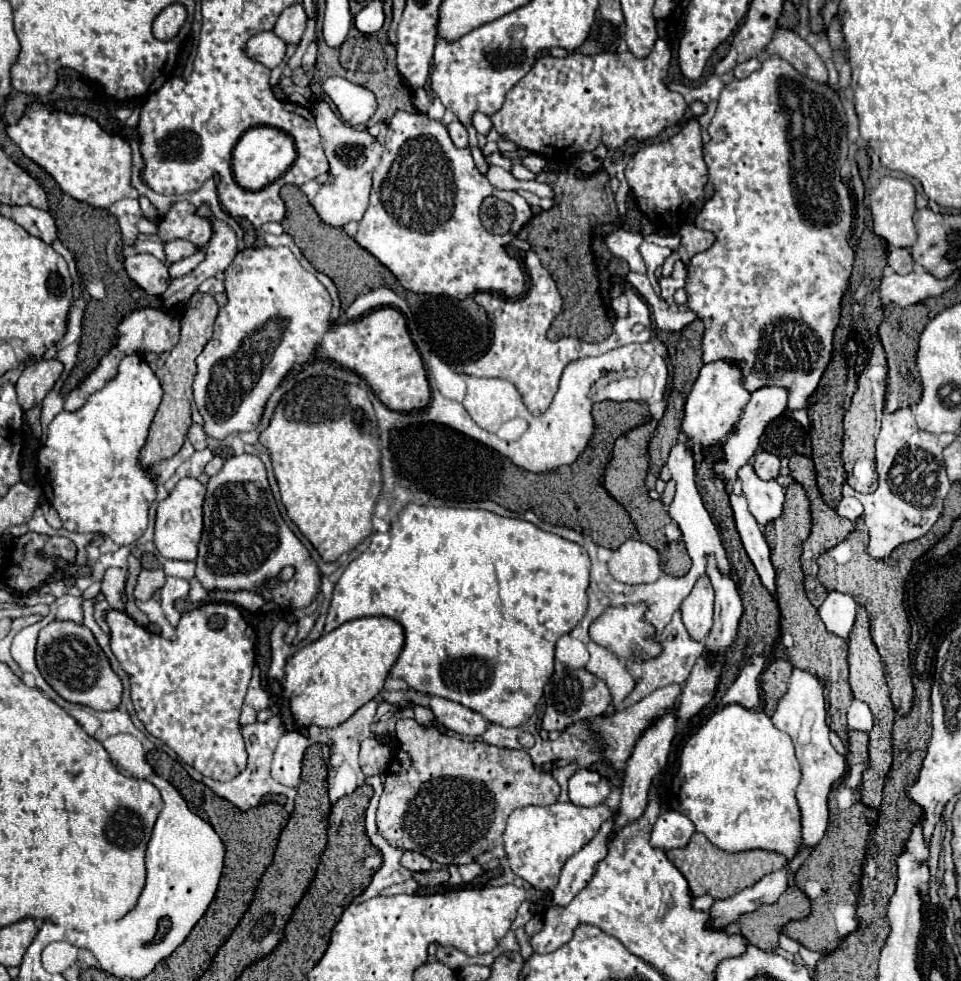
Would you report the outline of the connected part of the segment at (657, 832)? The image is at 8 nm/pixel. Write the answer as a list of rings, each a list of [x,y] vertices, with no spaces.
[[[667,810],[657,818],[653,826],[651,844],[653,848],[659,848],[663,852],[669,852],[673,848],[685,848],[693,832],[695,832],[695,826],[687,816],[675,810]]]

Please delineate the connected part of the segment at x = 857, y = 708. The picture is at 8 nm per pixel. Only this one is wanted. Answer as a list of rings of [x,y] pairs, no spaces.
[[[853,700],[847,710],[847,724],[851,730],[869,732],[873,728],[873,716],[871,716],[869,706],[861,700]]]

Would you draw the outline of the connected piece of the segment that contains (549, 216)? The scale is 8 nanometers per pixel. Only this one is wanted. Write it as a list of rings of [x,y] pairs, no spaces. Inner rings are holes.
[[[603,170],[585,178],[577,178],[569,172],[539,172],[535,180],[545,182],[553,188],[555,204],[549,210],[533,216],[517,236],[531,244],[541,264],[557,282],[559,294],[567,308],[565,314],[561,312],[555,318],[555,324],[549,328],[549,338],[559,340],[571,336],[590,341],[596,335],[596,341],[602,341],[611,335],[613,329],[607,309],[599,296],[599,280],[595,276],[595,262],[591,254],[591,230],[595,224],[611,224],[617,220],[617,206],[609,188],[609,176]],[[591,272],[595,282],[585,280],[587,276],[591,276]]]

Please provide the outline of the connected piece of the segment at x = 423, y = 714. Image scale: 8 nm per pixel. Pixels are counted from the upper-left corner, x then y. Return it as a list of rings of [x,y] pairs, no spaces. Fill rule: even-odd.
[[[417,706],[413,712],[415,712],[415,720],[417,720],[421,726],[425,726],[425,728],[433,726],[433,712],[431,712],[429,708]]]

